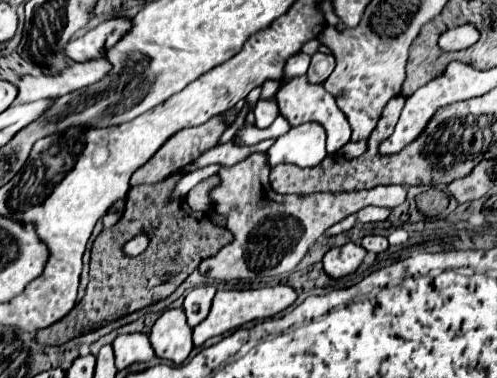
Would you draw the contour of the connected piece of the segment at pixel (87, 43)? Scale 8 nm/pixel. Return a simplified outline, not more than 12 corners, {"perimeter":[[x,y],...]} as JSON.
{"perimeter":[[131,19],[103,21],[67,43],[67,57],[87,61],[105,53],[129,31]]}

